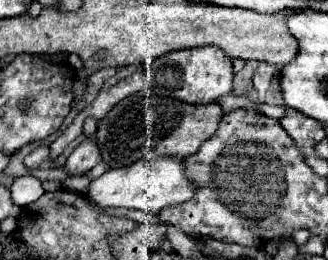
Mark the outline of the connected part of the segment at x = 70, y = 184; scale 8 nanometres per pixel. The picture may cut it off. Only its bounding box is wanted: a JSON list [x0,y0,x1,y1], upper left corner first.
[62,176,89,197]

